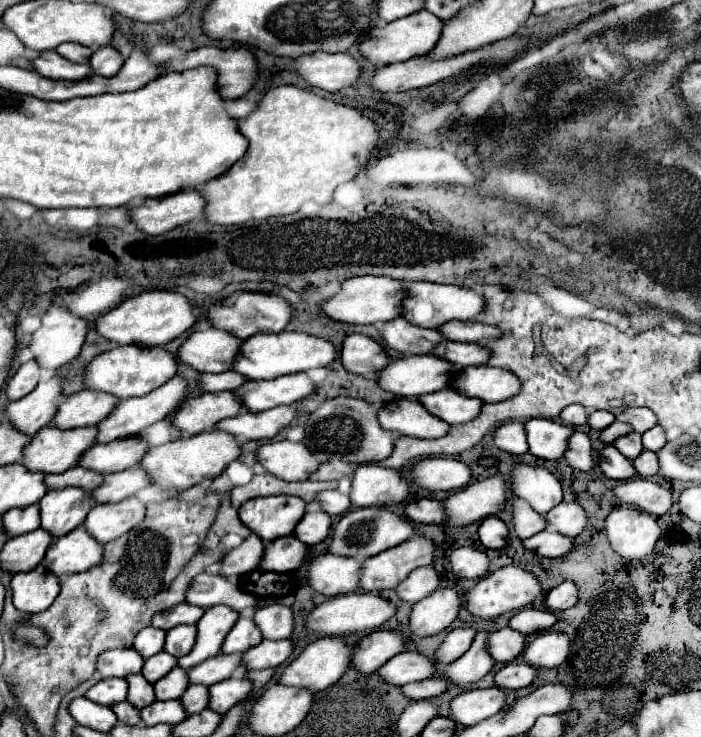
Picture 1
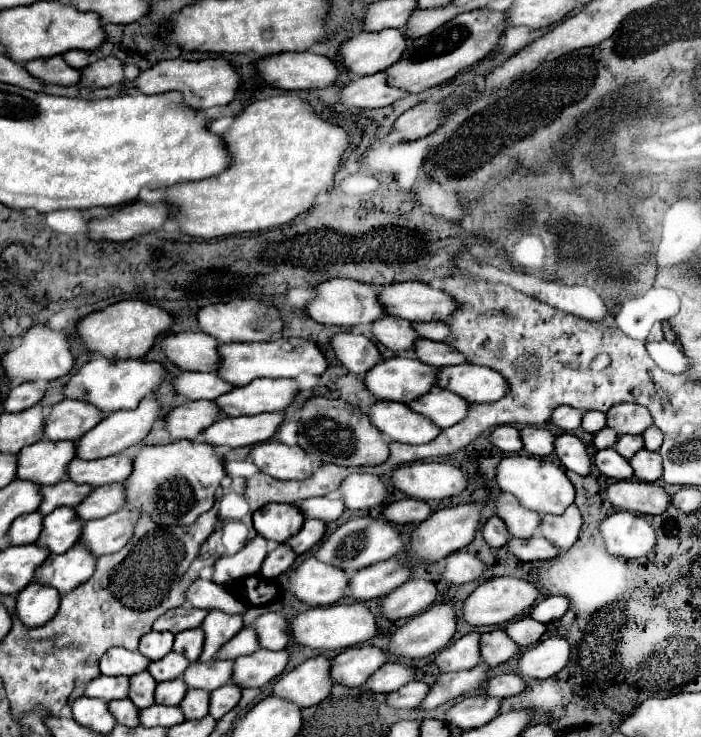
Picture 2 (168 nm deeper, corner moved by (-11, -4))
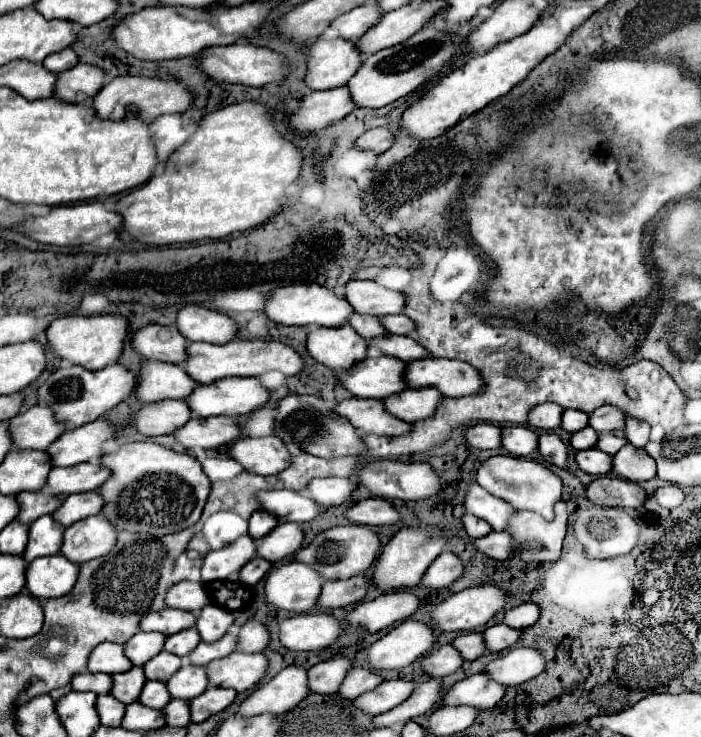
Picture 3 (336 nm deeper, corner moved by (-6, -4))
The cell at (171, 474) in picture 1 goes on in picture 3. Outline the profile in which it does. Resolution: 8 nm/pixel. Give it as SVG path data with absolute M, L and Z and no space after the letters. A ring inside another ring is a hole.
M132 442L114 454L102 456L102 464L112 472L100 488L104 498L102 514L118 532L128 530L164 536L186 530L198 522L210 494L210 480L194 456L160 444Z

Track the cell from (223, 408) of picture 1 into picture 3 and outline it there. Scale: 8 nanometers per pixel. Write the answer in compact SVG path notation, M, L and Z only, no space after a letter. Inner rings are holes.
M162 400L158 404L146 404L132 416L132 426L142 432L144 436L164 436L174 434L178 428L182 428L190 420L190 410L184 400Z

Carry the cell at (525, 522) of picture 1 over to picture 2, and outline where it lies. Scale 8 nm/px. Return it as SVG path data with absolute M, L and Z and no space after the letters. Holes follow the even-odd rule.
M501 492L495 502L495 510L497 516L503 520L503 524L507 526L509 534L515 538L531 538L539 528L541 516L533 510L523 508L519 500L515 500L511 494Z

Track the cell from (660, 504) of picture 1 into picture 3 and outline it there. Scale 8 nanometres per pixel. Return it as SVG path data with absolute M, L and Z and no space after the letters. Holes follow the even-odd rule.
M598 478L590 486L586 486L586 498L598 506L612 508L642 508L648 494L634 482L620 478Z

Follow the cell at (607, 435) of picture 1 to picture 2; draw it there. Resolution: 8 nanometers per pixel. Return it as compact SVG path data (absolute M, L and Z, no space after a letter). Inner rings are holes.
M603 428L595 434L593 438L593 444L597 450L603 450L603 448L613 448L617 442L617 432L613 428Z

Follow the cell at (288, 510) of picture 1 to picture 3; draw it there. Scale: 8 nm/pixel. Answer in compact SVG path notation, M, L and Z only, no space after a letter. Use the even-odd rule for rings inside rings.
M256 510L250 516L248 534L258 540L258 538L264 538L266 534L270 534L270 530L274 530L274 526L278 526L278 520L272 514L268 514L266 510Z

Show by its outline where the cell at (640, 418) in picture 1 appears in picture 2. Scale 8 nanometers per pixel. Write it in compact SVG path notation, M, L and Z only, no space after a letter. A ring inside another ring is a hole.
M615 404L607 412L607 426L617 434L643 434L645 428L653 424L647 408L639 404Z

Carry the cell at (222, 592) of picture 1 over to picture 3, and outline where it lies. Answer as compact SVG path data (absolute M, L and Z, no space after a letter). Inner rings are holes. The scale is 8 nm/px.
M178 582L166 594L166 604L170 608L200 612L206 604L210 604L210 596L202 588L202 582Z

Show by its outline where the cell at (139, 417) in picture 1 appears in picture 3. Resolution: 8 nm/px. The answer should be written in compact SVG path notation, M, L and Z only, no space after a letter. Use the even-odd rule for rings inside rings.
M98 418L86 426L66 430L62 438L48 446L54 466L74 466L102 456L102 444L118 436L118 428L108 418Z

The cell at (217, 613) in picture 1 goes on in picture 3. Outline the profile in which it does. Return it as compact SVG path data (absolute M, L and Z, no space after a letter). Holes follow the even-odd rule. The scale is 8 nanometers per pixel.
M204 606L200 612L200 618L196 622L196 630L200 632L202 642L214 642L216 638L222 638L228 628L234 622L234 614L230 610L222 610L220 606Z

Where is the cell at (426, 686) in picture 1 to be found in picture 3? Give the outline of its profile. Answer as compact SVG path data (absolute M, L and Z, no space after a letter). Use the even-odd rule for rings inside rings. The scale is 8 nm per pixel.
M388 680L388 682L382 682L380 686L376 686L374 690L358 696L354 700L354 704L360 710L364 710L364 712L368 712L372 716L378 716L378 714L384 714L390 708L402 704L412 694L414 688L416 688L416 682Z

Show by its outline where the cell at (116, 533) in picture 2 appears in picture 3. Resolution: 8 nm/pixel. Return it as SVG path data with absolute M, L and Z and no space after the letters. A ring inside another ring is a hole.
M98 514L66 528L62 554L72 562L82 564L108 554L114 546L116 530L106 518L102 518L102 514Z

